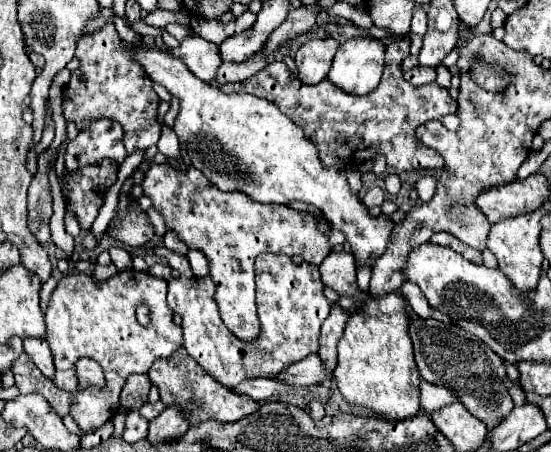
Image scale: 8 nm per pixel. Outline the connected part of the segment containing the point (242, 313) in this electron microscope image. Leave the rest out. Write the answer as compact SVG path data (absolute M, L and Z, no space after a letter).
M168 163L152 165L142 181L144 195L152 199L152 207L164 217L166 229L174 231L182 243L188 245L188 249L198 249L206 255L210 263L210 277L216 283L216 303L220 307L222 321L226 327L242 341L252 341L260 333L258 315L256 315L256 303L254 303L254 259L260 253L282 253L282 255L300 255L306 263L318 265L328 253L330 245L328 239L316 229L316 217L310 211L294 211L284 205L264 205L256 203L254 199L248 199L248 195L240 195L238 191L224 193L218 187L212 187L208 179L204 179L202 171L196 171L196 167L188 167L186 173L170 167Z

